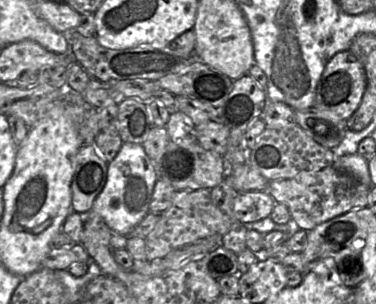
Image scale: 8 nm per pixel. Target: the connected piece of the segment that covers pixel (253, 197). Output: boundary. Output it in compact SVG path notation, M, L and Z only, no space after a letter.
M248 191L237 195L232 216L238 223L249 224L271 215L276 202L266 191Z

